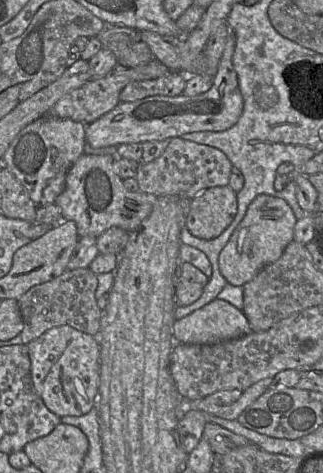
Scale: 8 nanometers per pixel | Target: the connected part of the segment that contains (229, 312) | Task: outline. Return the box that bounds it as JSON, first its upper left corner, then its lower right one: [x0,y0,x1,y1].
[173,298,253,344]

